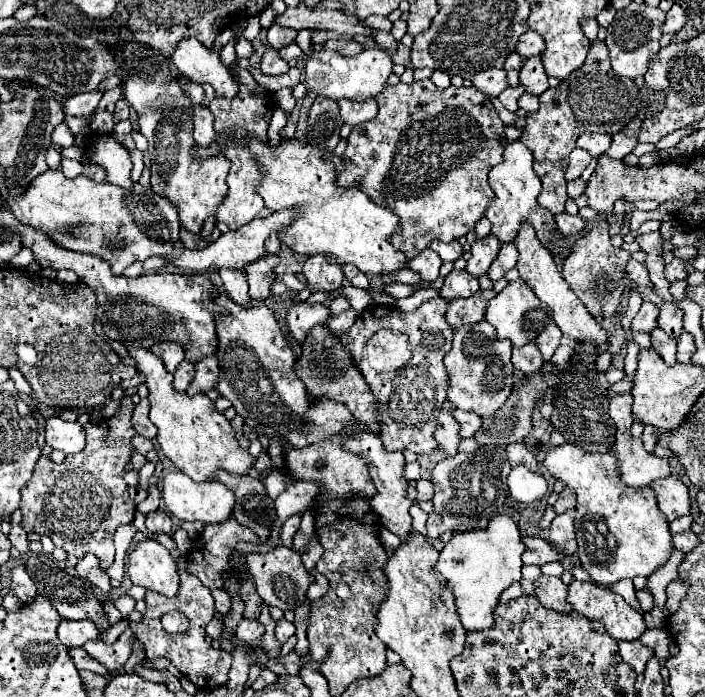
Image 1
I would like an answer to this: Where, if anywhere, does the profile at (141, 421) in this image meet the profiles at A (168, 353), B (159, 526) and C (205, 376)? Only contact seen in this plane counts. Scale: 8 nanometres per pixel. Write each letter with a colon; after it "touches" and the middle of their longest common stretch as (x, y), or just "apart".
A: apart
B: apart
C: apart

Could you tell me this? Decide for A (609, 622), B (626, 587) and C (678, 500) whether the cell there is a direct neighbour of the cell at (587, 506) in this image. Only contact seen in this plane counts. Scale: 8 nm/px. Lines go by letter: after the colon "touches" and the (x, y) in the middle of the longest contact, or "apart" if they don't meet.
A: touches (601, 585)
B: touches (620, 580)
C: touches (657, 504)

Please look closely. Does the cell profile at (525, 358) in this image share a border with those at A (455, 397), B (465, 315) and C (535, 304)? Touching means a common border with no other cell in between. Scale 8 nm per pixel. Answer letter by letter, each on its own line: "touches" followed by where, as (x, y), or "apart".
A: touches (511, 359)
B: apart
C: touches (523, 344)

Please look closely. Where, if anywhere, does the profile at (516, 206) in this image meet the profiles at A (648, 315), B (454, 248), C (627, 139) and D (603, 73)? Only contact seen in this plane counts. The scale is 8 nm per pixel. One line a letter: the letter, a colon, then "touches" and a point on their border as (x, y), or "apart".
A: apart
B: apart
C: apart
D: touches (537, 176)

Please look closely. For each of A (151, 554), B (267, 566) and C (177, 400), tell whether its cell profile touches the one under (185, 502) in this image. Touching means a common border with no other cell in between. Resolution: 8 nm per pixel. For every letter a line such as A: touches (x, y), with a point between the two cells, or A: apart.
A: apart
B: apart
C: touches (193, 479)

